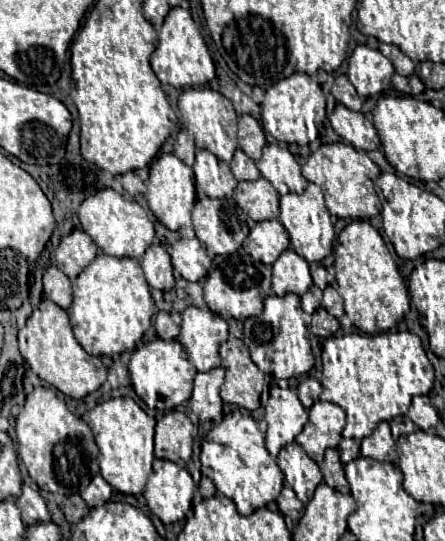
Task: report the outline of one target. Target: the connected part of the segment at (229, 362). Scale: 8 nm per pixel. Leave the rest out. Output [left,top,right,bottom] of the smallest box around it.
[220,336,264,410]

